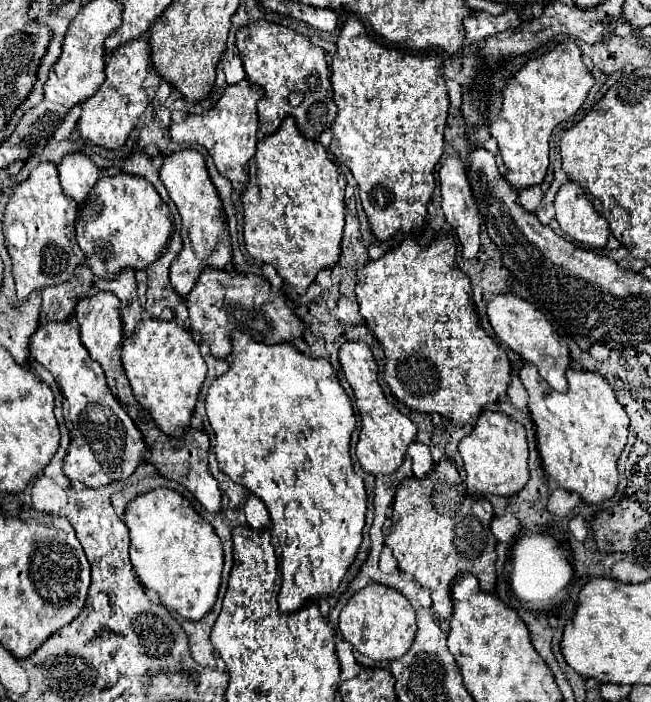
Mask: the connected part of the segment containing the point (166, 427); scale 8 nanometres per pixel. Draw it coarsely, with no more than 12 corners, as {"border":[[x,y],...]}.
{"border":[[175,322],[123,340],[135,400],[167,436],[189,428],[207,364]]}

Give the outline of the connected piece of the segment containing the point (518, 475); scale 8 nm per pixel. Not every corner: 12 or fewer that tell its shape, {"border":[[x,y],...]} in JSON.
{"border":[[483,412],[459,442],[471,494],[529,480],[525,428]]}

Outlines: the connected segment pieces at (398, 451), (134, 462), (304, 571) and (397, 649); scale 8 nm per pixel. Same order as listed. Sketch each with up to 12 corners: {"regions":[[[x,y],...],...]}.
{"regions":[[[363,342],[339,362],[361,414],[357,460],[387,476],[405,460],[417,426],[389,404]],[[43,322],[31,356],[55,376],[71,448],[65,476],[127,480],[147,444],[81,344]],[[233,332],[219,468],[281,546],[279,612],[331,596],[367,496],[325,358]],[[383,584],[341,610],[343,638],[375,662],[411,648],[411,602]]]}

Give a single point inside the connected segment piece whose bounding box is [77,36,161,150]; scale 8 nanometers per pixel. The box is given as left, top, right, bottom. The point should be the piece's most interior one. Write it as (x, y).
(106, 120)

